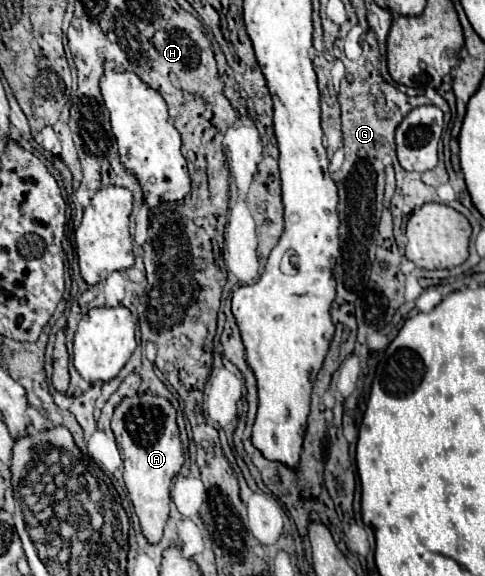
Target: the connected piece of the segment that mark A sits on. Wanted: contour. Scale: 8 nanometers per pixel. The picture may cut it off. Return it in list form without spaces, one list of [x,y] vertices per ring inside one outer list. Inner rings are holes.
[[[150,391],[124,397],[112,415],[112,431],[124,461],[124,483],[134,503],[142,533],[150,543],[158,543],[170,511],[170,483],[184,463],[180,431],[176,425],[176,409],[166,397]]]

